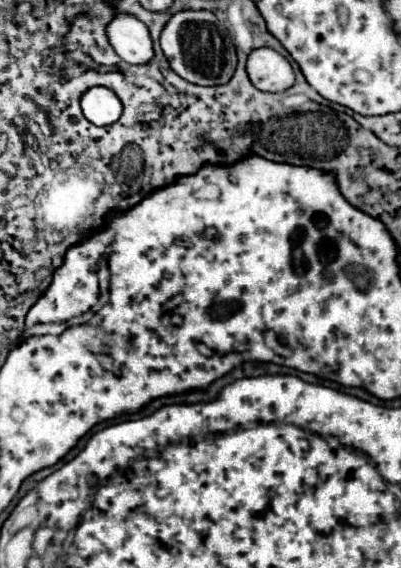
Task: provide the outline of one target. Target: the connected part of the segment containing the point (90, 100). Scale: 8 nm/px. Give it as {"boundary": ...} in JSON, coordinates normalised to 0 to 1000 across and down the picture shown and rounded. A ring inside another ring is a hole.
{"boundary":[[[227,153],[202,167],[202,195],[232,220],[277,220],[302,202],[302,178],[267,153]]]}

